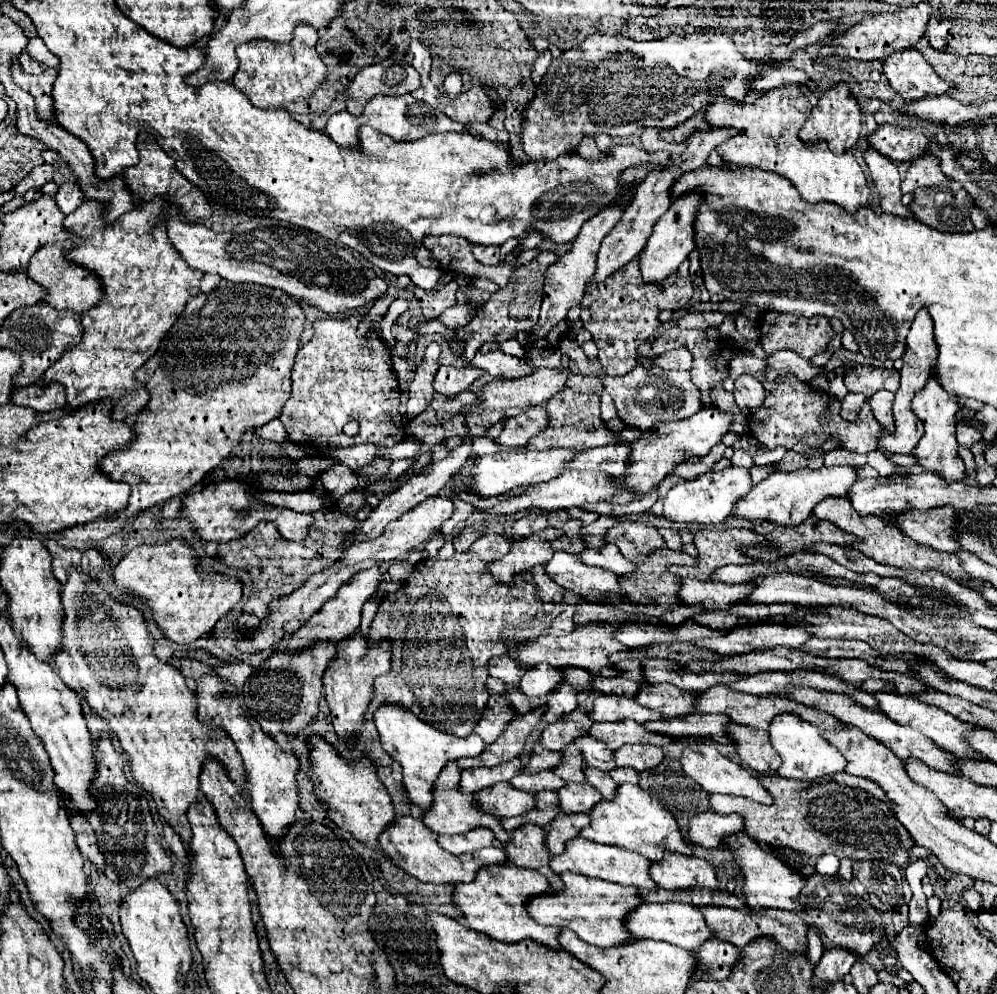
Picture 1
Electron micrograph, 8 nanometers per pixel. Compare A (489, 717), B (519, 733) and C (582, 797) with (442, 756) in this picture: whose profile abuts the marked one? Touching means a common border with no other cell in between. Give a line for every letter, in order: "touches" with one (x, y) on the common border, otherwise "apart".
A: touches (480, 737)
B: touches (465, 756)
C: apart

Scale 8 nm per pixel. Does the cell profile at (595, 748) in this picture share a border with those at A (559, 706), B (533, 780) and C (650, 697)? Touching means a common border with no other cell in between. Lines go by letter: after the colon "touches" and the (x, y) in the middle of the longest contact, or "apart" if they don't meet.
A: apart
B: apart
C: apart

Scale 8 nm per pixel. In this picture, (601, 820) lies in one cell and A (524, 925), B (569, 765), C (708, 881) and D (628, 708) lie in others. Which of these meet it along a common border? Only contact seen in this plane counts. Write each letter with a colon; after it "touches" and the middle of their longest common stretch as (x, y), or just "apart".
A: apart
B: apart
C: touches (670, 851)
D: apart

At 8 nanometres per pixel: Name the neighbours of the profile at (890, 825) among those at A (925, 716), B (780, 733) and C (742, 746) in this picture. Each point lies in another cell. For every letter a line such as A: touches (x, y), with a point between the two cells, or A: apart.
A: apart
B: touches (791, 778)
C: touches (766, 773)

